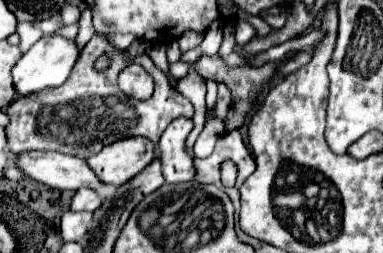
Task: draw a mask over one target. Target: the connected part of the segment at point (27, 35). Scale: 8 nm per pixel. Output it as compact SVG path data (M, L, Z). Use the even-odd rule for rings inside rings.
M20 22L16 32L20 34L20 50L22 50L22 52L26 52L38 38L44 36L42 30L38 30L36 26L32 26L32 24L28 24L28 22Z

